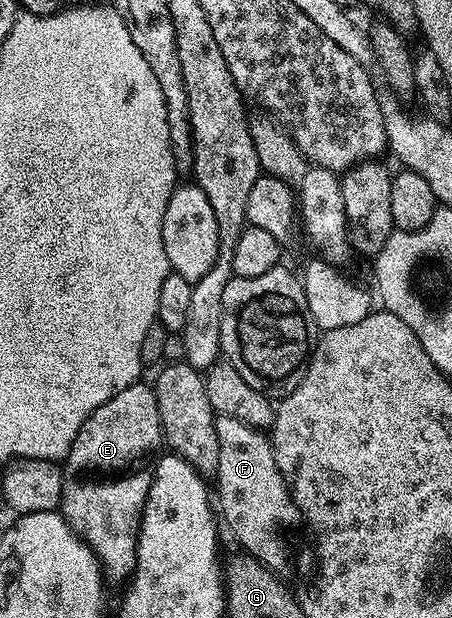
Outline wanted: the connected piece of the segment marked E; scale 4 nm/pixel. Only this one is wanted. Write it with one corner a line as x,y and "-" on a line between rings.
136,382
119,389
117,394
109,398
81,426
77,438
73,438
73,446
69,450
63,468
63,489
61,490
61,500
58,511
67,520
67,525
74,532
83,537
83,541
95,551
95,557
103,569
103,575
108,581
120,580
126,581
135,571
135,547
139,541
139,520
143,516
143,507
147,501
143,488
139,488
139,498
123,498
121,510
81,510
81,500
73,498
75,486
81,484
99,484
99,482
119,482
125,478
131,478
135,474
153,474
153,466
145,466
139,462
133,462
135,458
141,456
141,452
149,450
155,440
155,415
157,414
157,398
155,397
154,387
150,383

